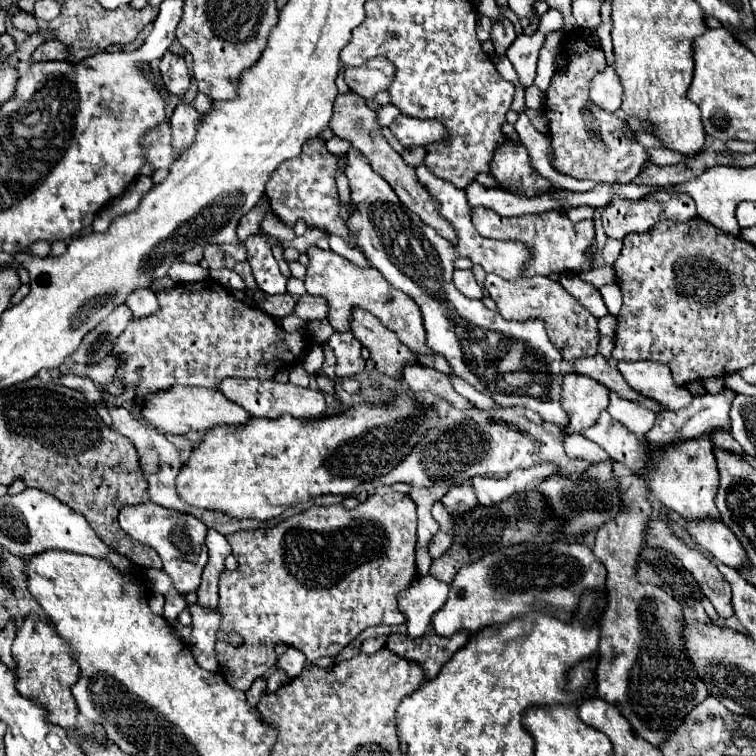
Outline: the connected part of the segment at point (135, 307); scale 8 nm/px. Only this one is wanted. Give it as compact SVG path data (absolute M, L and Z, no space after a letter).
M140 289L132 291L132 295L126 299L126 305L132 309L134 317L146 317L158 309L158 299L152 289Z

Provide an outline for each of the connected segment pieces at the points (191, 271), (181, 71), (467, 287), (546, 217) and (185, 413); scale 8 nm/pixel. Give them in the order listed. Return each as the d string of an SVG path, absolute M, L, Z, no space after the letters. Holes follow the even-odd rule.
M176 261L168 269L168 275L176 283L196 283L196 281L204 281L210 273L208 273L208 269L204 269L200 265L188 265L184 261Z
M170 51L164 53L164 57L160 59L160 75L164 79L166 89L172 95L182 97L188 91L190 75L188 75L188 67L180 55L174 55Z
M471 269L455 270L454 271L454 285L460 293L464 293L466 297L471 299L482 299L483 294L479 287L474 274ZM470 277L470 279L468 279Z
M474 207L472 209L472 223L482 237L502 239L502 241L520 241L530 247L530 261L526 263L522 277L532 275L552 275L552 273L580 273L590 271L592 261L586 257L588 249L594 241L594 225L592 221L578 221L572 223L564 213L550 211L540 215L520 215L520 217L500 217L488 207Z
M172 387L166 391L158 391L156 395L148 395L148 403L144 401L142 417L162 433L188 433L188 431L206 431L216 425L234 425L242 427L250 421L248 411L240 405L226 399L218 389L206 387Z

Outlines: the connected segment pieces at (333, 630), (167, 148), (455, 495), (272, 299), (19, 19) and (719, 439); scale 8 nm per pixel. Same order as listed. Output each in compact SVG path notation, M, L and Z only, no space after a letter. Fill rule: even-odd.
M378 487L374 495L370 495L364 503L358 503L354 509L346 509L340 503L328 505L328 507L316 507L314 505L314 507L310 507L310 509L306 509L306 511L290 517L290 519L284 519L284 521L276 523L274 527L260 527L260 529L250 529L250 531L236 531L236 533L228 535L226 539L232 545L232 555L236 557L238 567L234 571L222 571L220 573L220 583L218 583L220 603L218 603L218 609L216 611L220 613L222 623L220 623L220 631L216 633L216 637L218 637L218 641L216 641L216 657L218 657L218 667L224 669L222 671L224 679L232 687L246 691L254 679L264 677L264 673L268 673L268 671L274 669L274 659L276 659L274 645L278 641L300 649L308 657L308 661L316 661L318 657L338 655L366 627L372 627L372 625L402 625L404 623L404 615L402 615L402 611L398 611L398 593L404 591L404 589L408 589L412 585L412 581L416 579L416 573L418 573L416 571L416 543L418 543L416 525L418 525L416 523L416 503L410 499L410 495L398 493L392 487ZM228 631L238 631L244 637L244 645L242 647L228 645L224 641L224 635Z
M160 123L160 127L154 127L152 131L148 131L148 137L144 135L144 141L140 141L144 147L146 159L154 169L170 167L174 163L170 141L172 141L172 135L170 135L168 123Z
M462 483L458 487L452 487L452 491L448 491L444 497L442 497L442 503L446 505L446 509L452 513L452 515L462 515L470 509L474 509L478 505L478 499L474 495L474 489L470 483Z
M284 293L284 295L266 295L260 301L252 299L252 303L256 307L260 307L262 311L274 315L274 317L286 317L286 315L294 313L294 305L296 305L292 295L288 295L288 293Z
M16 11L16 13L14 13L14 17L12 17L12 25L14 25L16 29L20 29L20 31L28 33L28 35L38 33L38 25L36 25L34 15L24 13L24 11Z
M720 431L714 435L714 441L720 449L726 449L726 451L734 451L734 453L744 453L742 447L732 439L732 435L728 431Z

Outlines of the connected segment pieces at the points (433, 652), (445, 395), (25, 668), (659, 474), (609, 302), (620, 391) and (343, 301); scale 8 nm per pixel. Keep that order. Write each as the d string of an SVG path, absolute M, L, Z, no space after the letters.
M460 631L460 635L452 635L452 637L440 637L436 633L426 633L418 639L410 639L406 635L390 635L386 647L392 653L418 663L422 667L426 679L434 679L440 673L442 665L458 649L462 649L472 635L468 635L466 631Z
M406 367L406 369L408 369L408 373L404 373L404 381L408 383L408 387L414 393L432 391L440 399L454 403L454 407L474 407L468 399L458 395L454 391L450 379L442 373L438 373L436 369L428 369L428 367Z
M28 615L24 625L16 633L12 645L12 657L16 661L16 675L18 675L16 689L20 691L20 695L42 705L48 711L46 721L72 733L76 729L76 715L78 715L78 707L72 697L72 685L76 683L78 677L78 665L70 655L70 645L56 633L50 621L44 621L38 615Z
M602 411L594 427L584 429L582 435L598 443L614 461L624 463L632 473L646 477L652 495L662 505L676 511L684 519L718 517L718 509L714 503L714 497L718 491L718 467L714 459L716 445L712 441L712 431L702 433L696 439L670 443L666 447L654 447L646 439L638 439L628 429L620 427L620 423L612 419L608 411Z
M608 283L608 285L600 287L600 293L604 297L604 303L606 303L610 315L616 317L616 313L620 311L620 305L622 305L622 293L620 293L618 283Z
M594 355L594 357L588 357L588 359L574 359L572 369L576 373L588 375L588 377L604 383L610 391L616 391L616 395L620 395L624 399L630 399L630 401L636 401L642 407L654 411L656 415L664 411L664 407L660 403L656 403L654 399L638 395L638 391L632 391L632 387L628 387L628 383L624 383L624 377L620 375L620 371L616 371L616 367L612 367L606 361L606 357L602 357L602 355Z
M310 247L308 249L308 273L306 273L306 291L310 295L320 295L328 301L328 321L334 327L334 331L344 333L350 331L350 315L352 309L364 309L370 311L374 317L380 319L380 323L394 331L396 337L414 353L432 353L428 351L426 345L426 331L424 331L424 323L422 323L422 315L420 315L420 307L416 307L416 303L412 303L412 299L408 299L408 295L404 295L402 291L396 291L394 287L390 287L390 283L384 279L384 275L376 269L364 269L354 265L352 261L340 257L334 251L324 251L320 247Z

